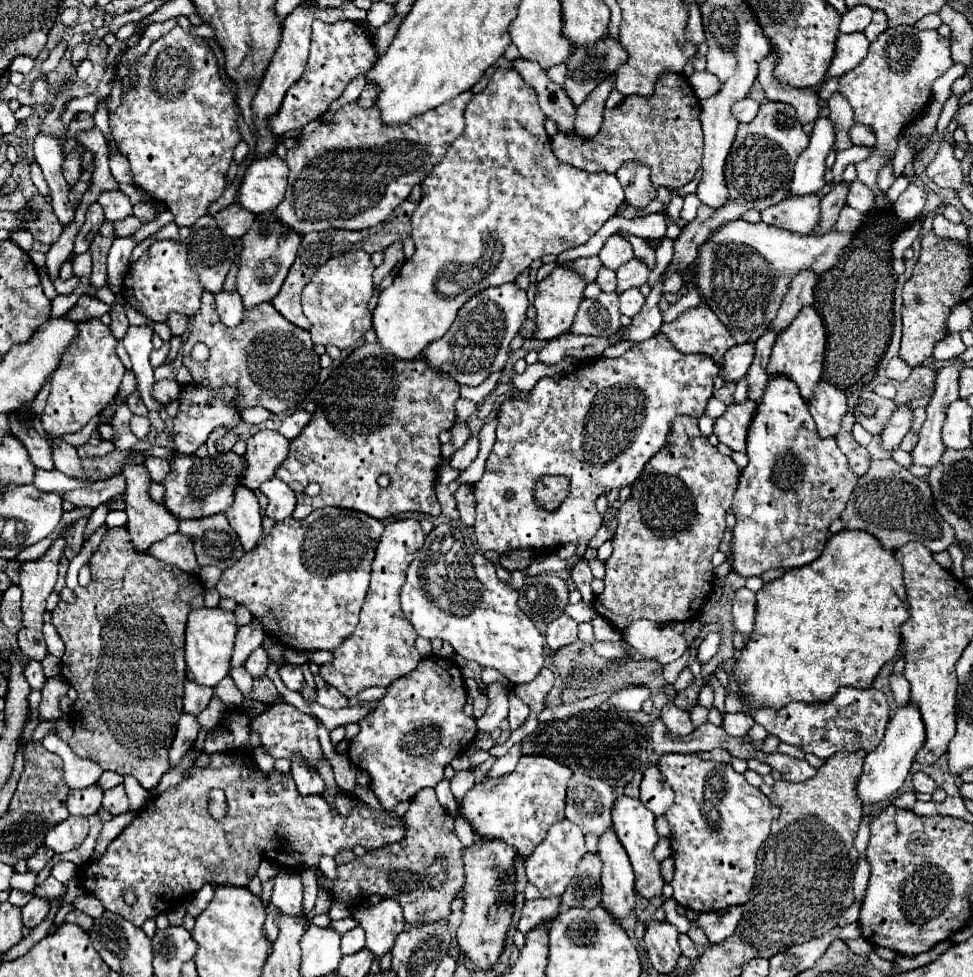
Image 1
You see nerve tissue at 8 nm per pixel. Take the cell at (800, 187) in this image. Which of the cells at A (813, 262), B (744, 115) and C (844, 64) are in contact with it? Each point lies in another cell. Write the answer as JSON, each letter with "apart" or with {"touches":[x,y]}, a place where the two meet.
{"A":"apart","B":"apart","C":"apart"}

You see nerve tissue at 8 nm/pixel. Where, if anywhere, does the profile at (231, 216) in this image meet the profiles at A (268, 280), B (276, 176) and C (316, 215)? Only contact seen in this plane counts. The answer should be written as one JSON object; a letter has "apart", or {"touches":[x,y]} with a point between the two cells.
{"A":{"touches":[248,228]},"B":{"touches":[245,207]},"C":"apart"}

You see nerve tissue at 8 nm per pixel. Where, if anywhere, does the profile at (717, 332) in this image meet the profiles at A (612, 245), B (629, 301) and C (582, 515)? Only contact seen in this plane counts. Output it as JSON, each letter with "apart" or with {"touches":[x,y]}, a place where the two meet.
{"A":"apart","B":"apart","C":{"touches":[689,352]}}

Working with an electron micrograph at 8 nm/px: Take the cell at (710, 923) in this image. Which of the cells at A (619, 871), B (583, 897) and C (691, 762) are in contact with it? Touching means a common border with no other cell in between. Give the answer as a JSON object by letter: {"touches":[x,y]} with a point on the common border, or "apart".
{"A":"apart","B":"apart","C":{"touches":[708,911]}}

